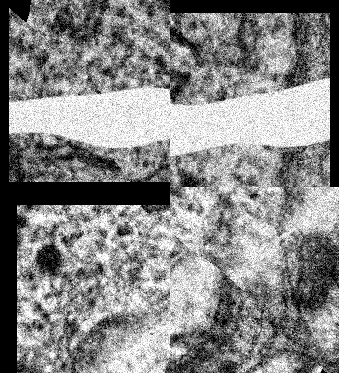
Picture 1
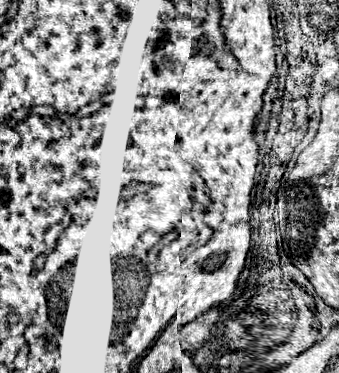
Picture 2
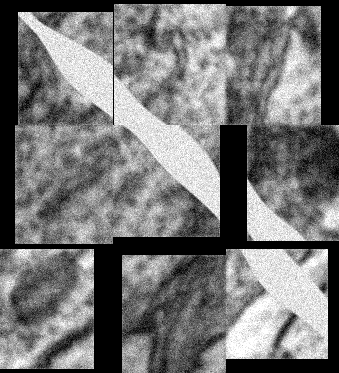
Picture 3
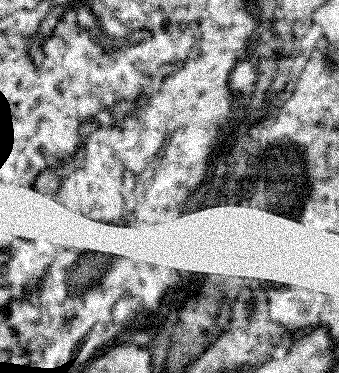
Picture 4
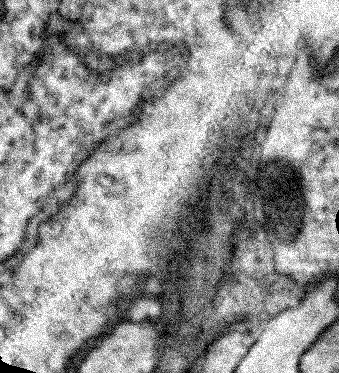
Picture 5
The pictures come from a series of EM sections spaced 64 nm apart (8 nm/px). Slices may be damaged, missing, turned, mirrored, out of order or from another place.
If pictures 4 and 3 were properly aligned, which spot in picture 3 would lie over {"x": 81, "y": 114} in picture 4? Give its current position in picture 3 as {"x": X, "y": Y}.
{"x": 44, "y": 184}

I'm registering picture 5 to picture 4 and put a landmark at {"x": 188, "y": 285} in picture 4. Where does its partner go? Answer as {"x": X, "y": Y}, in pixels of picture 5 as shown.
{"x": 195, "y": 246}

